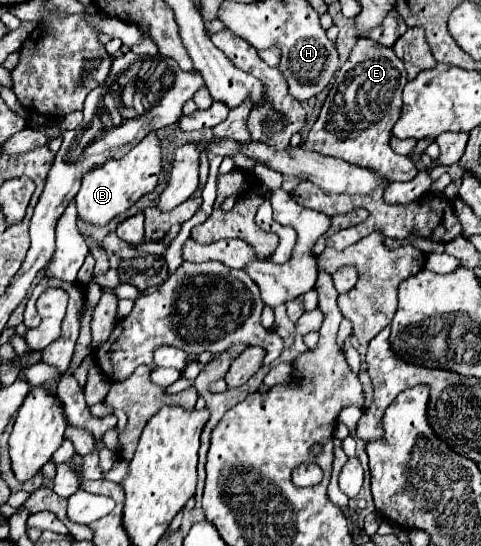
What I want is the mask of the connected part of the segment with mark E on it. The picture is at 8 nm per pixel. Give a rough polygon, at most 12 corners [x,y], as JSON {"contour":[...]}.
{"contour":[[371,38],[335,74],[303,148],[415,178],[389,146],[407,84]]}

